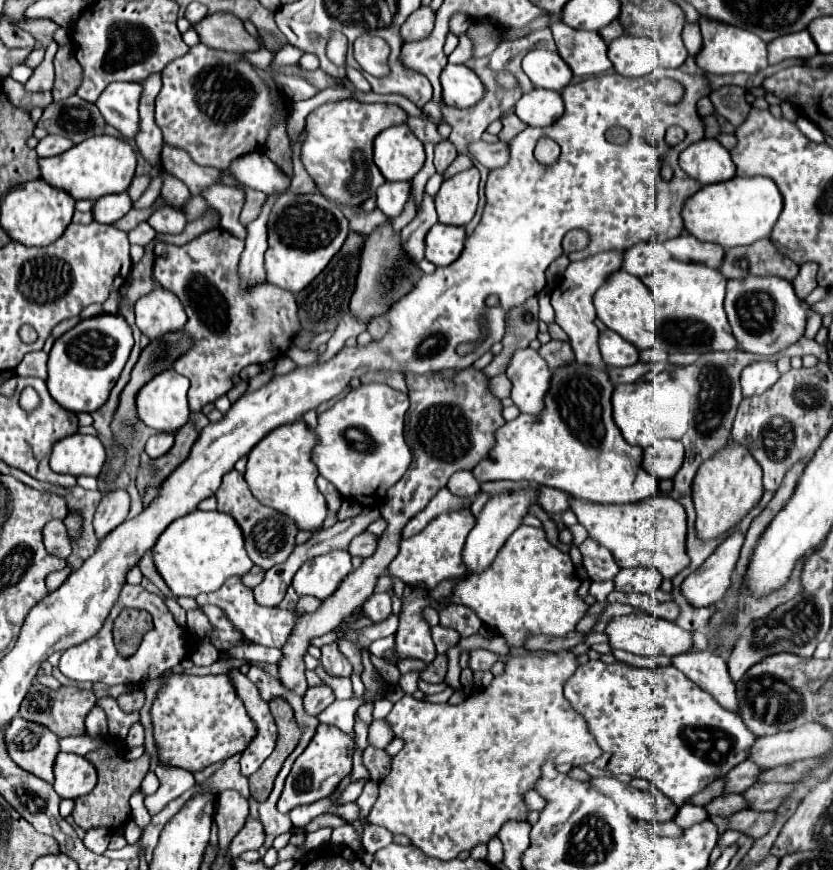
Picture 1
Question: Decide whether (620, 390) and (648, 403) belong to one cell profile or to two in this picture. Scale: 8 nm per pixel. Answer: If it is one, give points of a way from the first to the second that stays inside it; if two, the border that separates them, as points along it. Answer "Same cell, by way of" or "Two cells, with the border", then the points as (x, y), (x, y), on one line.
Same cell, by way of (625, 394)

